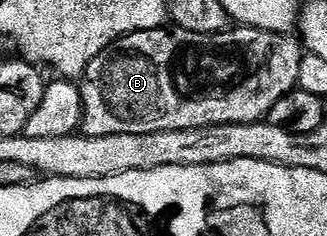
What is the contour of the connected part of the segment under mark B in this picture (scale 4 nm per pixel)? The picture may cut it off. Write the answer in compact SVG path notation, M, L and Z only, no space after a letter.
M167 25L148 31L134 31L132 35L122 35L117 42L110 43L100 55L93 57L93 61L83 71L79 88L83 98L82 134L89 137L109 137L113 133L161 133L173 129L224 127L230 123L257 123L266 120L269 109L273 109L273 105L277 105L277 101L281 101L281 97L285 97L285 93L298 88L298 74L304 54L305 48L294 34L282 35L242 25L212 35L209 33L189 33L180 27Z

